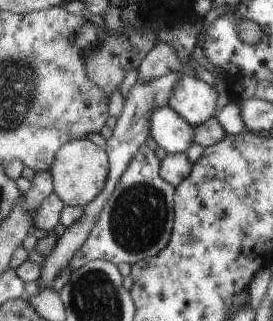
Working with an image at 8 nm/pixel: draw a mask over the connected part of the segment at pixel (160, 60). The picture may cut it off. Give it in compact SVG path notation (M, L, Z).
M159 42L153 52L146 57L138 70L140 81L152 81L170 73L182 73L193 76L194 73L188 65L181 65L178 53L167 43Z

